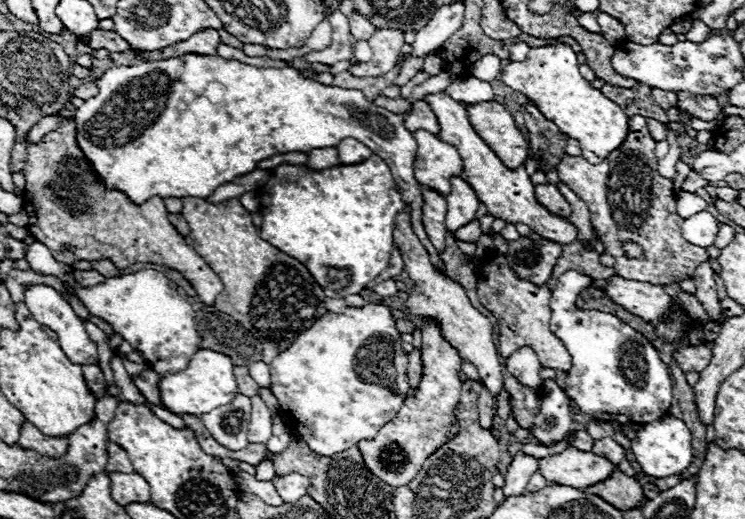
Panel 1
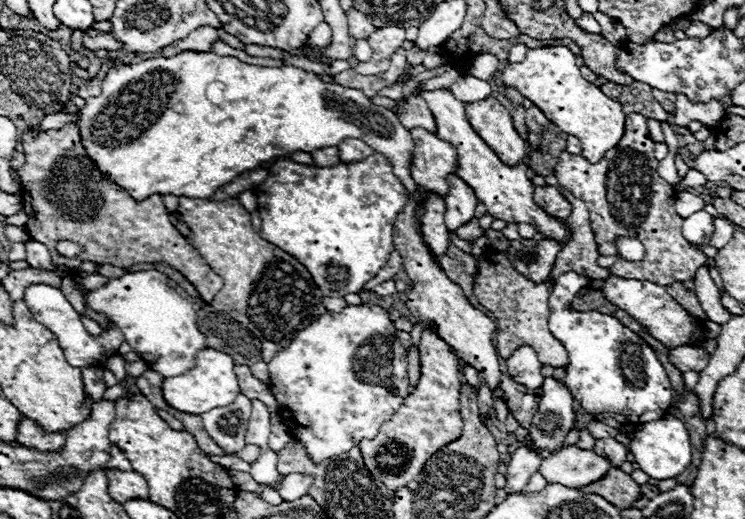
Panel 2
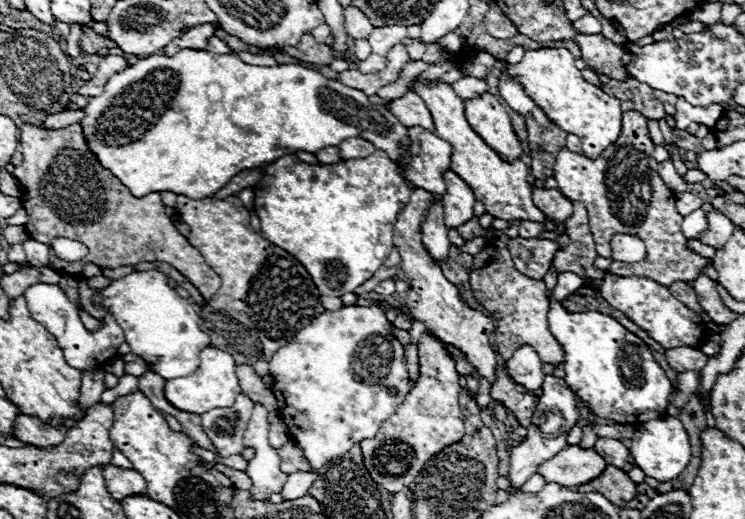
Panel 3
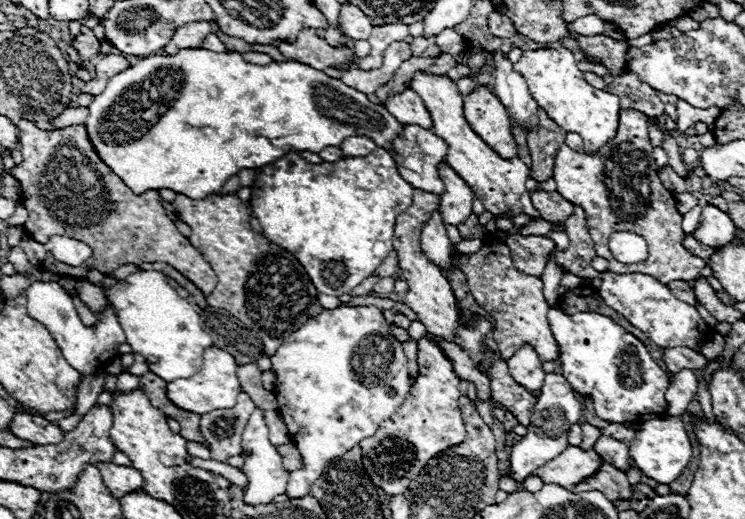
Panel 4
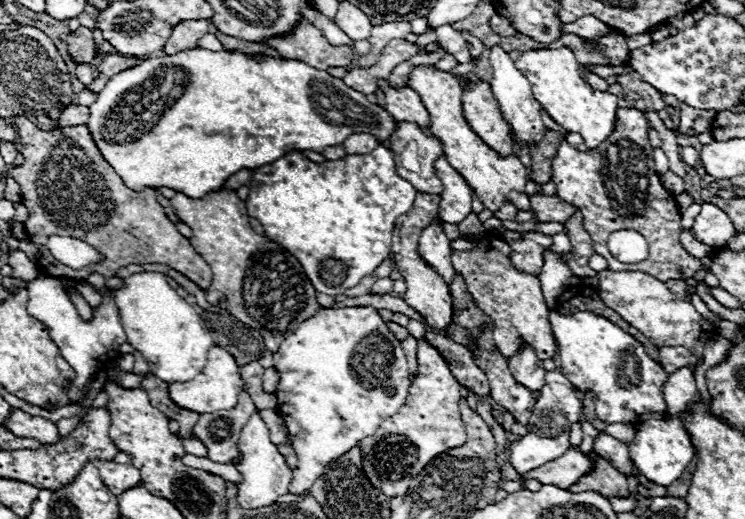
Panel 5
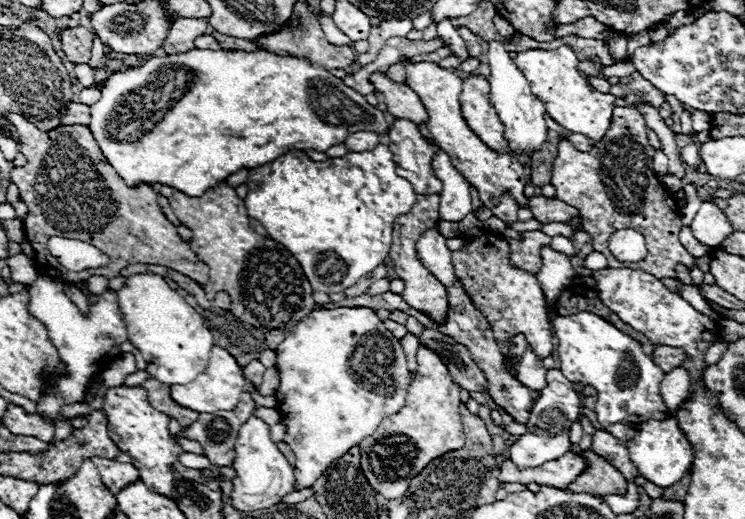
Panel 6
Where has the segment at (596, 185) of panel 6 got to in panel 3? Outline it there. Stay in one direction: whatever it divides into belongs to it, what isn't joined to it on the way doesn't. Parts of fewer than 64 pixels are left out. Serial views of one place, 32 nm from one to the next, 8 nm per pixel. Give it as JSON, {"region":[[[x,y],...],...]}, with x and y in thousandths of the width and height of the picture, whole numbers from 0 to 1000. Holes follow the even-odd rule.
{"region":[[[835,216],[835,247],[830,270],[816,281],[800,308],[784,297],[765,293],[760,281],[749,293],[744,316],[744,343],[749,366],[762,385],[776,385],[789,405],[789,432],[800,466],[803,493],[819,497],[819,459],[824,451],[854,451],[867,466],[867,505],[862,509],[819,509],[824,528],[864,528],[881,536],[881,543],[897,551],[899,543],[934,539],[940,520],[950,509],[948,497],[921,478],[921,459],[913,443],[915,416],[905,397],[905,370],[897,366],[881,331],[881,308],[875,304],[878,277],[870,262],[870,227],[859,216]]]}

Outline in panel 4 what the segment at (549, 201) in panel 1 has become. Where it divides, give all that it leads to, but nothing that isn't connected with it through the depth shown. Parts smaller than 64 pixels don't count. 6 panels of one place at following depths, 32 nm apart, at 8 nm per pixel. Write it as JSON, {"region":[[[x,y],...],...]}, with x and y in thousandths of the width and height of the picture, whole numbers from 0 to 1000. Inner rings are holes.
{"region":[[[714,370],[714,397],[725,408],[728,424],[746,432],[754,432],[770,412],[770,397],[762,385],[752,382],[749,370]]]}

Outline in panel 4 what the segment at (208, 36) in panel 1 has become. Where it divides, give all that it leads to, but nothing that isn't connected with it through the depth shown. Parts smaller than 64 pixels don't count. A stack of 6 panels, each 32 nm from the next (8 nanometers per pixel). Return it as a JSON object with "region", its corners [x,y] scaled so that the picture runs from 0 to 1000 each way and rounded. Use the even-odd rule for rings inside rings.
{"region":[[[250,42],[236,54],[228,81],[220,89],[223,104],[236,104],[244,92],[268,92],[277,66],[285,62],[282,42]]]}

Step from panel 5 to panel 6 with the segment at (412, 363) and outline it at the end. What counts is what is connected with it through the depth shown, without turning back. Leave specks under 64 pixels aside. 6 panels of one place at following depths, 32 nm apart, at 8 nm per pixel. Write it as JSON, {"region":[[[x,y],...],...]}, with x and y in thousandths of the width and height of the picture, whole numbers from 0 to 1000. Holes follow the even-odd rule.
{"region":[[[545,644],[542,651],[537,651],[540,659],[540,671],[545,678],[545,690],[548,690],[548,713],[558,717],[558,678],[561,678],[561,667],[564,667],[564,655],[556,647],[556,644]]]}

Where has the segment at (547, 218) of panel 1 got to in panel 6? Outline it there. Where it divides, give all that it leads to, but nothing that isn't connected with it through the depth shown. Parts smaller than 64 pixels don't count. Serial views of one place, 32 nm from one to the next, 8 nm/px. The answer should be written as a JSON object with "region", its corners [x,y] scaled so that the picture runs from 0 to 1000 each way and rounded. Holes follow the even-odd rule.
{"region":[[[537,112],[537,119],[545,127],[545,166],[553,166],[553,173],[564,181],[564,197],[569,197],[569,208],[574,216],[572,247],[577,254],[577,266],[583,266],[583,274],[607,304],[612,328],[617,328],[617,335],[623,335],[623,343],[628,343],[628,351],[642,362],[647,393],[660,401],[671,385],[671,374],[677,374],[677,366],[685,366],[693,389],[698,397],[706,397],[706,335],[701,316],[687,297],[668,297],[658,289],[620,227],[615,193],[620,154],[615,150],[615,143],[593,131],[588,119],[553,119],[550,112]]]}

